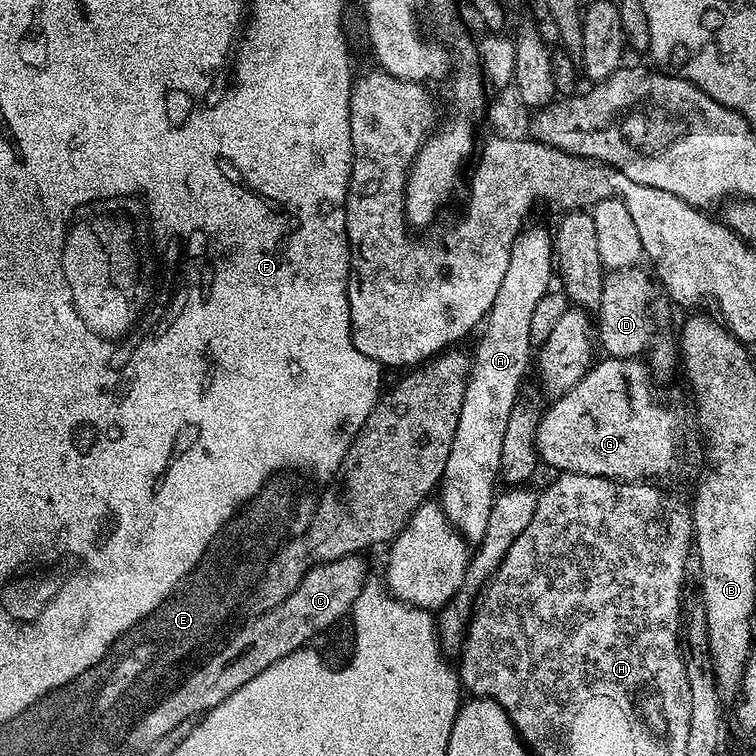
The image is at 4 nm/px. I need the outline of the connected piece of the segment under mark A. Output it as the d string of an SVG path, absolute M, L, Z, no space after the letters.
M525 227L510 250L510 266L506 266L506 278L502 278L498 298L494 298L492 311L483 321L484 333L481 334L480 341L476 344L476 353L474 351L471 353L466 394L458 416L458 430L454 436L454 446L450 448L450 458L446 462L444 471L442 507L448 519L456 525L460 535L469 542L479 542L486 532L492 501L498 492L502 442L506 433L506 424L510 419L511 411L521 399L519 397L520 383L523 382L528 368L530 372L530 365L534 360L534 345L530 342L530 317L534 314L534 306L538 306L538 301L554 284L553 233L549 229L547 232L544 228L532 227Z

